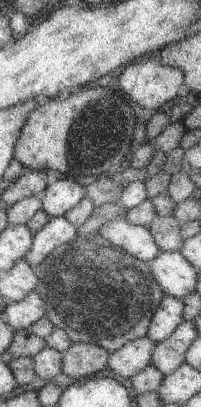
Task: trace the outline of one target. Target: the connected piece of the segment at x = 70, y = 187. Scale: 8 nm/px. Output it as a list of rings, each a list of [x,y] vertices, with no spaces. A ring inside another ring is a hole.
[[[64,177],[48,185],[40,194],[40,209],[50,218],[62,217],[82,197],[86,196],[86,188],[75,179]]]

